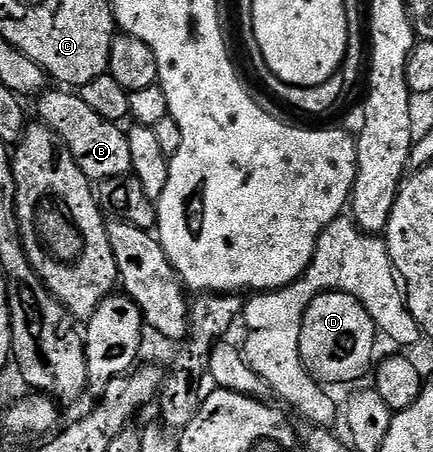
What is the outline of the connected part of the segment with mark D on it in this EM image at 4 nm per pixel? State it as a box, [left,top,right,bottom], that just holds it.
[300,292,378,384]

